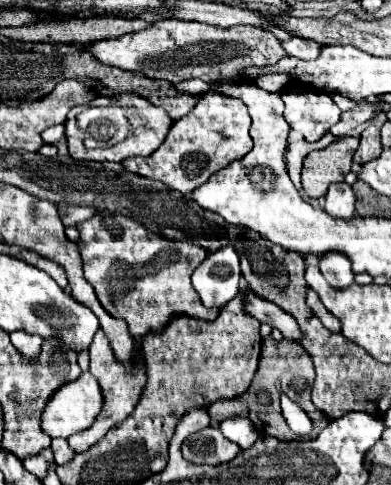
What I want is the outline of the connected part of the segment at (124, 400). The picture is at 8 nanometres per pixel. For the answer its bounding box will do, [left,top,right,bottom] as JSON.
[67,332,145,452]

